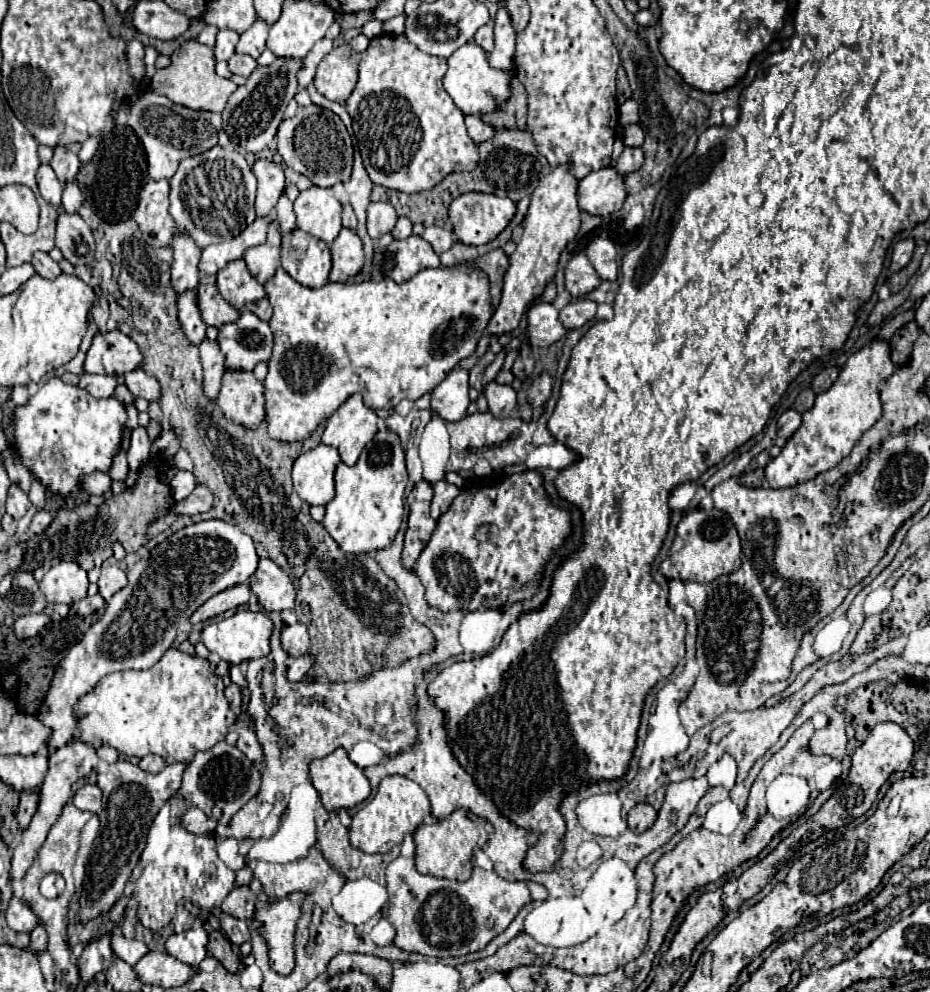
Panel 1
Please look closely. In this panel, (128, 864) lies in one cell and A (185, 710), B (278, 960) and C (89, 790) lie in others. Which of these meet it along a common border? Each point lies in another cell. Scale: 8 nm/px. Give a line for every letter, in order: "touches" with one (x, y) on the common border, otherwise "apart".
A: touches (178, 762)
B: apart
C: touches (101, 797)

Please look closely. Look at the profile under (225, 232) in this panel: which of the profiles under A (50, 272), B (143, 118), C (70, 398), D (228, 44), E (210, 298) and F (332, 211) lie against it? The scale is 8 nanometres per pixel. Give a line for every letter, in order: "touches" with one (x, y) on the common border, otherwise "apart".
A: apart
B: touches (192, 157)
C: apart
D: apart
E: apart
F: apart

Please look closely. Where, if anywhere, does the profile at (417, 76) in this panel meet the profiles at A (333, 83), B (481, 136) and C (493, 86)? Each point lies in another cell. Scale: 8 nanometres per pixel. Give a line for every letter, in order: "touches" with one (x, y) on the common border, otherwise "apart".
A: touches (357, 80)
B: touches (467, 132)
C: touches (447, 91)

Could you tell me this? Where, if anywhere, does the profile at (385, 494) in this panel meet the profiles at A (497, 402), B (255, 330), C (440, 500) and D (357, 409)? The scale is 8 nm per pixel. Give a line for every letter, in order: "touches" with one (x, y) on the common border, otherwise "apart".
A: apart
B: apart
C: apart
D: touches (359, 454)

